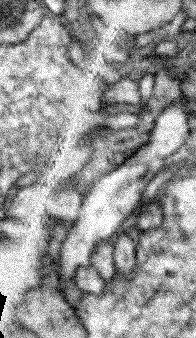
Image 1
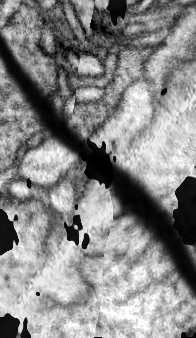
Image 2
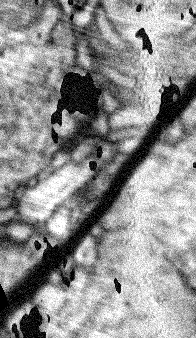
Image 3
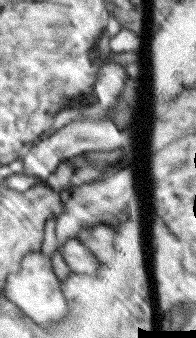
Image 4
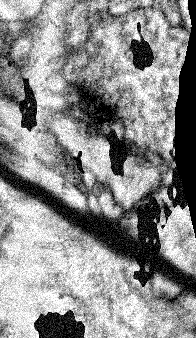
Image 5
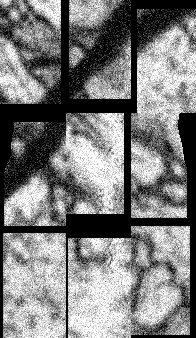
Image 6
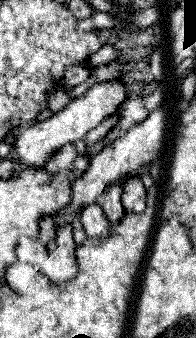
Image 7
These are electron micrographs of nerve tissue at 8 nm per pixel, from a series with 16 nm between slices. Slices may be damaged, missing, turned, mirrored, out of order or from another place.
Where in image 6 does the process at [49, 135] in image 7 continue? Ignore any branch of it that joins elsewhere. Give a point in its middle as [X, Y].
[146, 165]

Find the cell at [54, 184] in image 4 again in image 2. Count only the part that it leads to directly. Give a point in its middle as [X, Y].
[61, 201]

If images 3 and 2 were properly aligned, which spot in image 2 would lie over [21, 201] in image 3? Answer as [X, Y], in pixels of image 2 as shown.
[24, 159]

